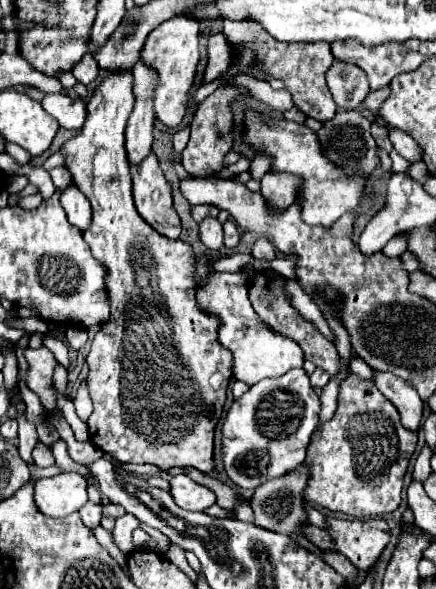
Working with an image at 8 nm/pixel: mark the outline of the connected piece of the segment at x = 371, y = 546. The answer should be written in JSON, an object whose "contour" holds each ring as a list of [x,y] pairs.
{"contour":[[[325,517],[327,533],[333,537],[337,551],[341,551],[355,567],[365,569],[381,555],[389,543],[389,525],[385,519],[337,519]]]}

